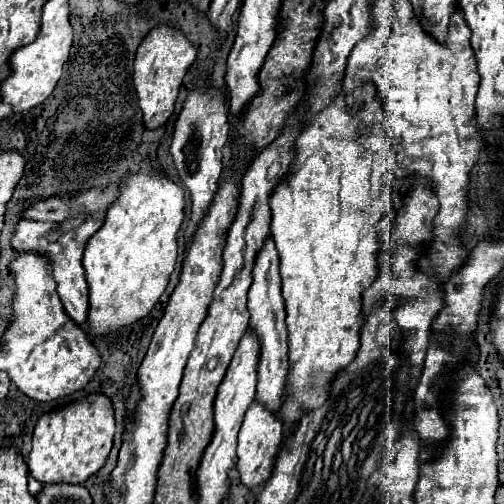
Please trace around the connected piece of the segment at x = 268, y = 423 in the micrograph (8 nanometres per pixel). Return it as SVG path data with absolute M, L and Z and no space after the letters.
M252 402L244 416L244 422L242 422L242 428L238 434L238 448L236 448L236 454L238 454L236 468L240 472L240 480L246 488L256 490L270 478L282 438L284 438L284 424L280 420L276 420L276 416L272 412L268 412L262 404Z

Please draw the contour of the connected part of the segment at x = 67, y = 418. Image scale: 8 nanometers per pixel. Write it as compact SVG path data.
M92 394L86 400L72 402L38 418L32 436L32 452L28 456L28 468L40 484L84 484L104 466L112 444L114 408L106 396Z

